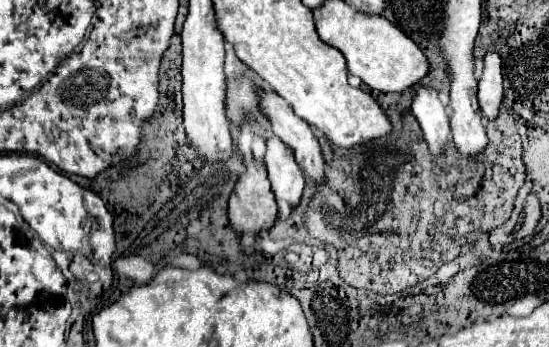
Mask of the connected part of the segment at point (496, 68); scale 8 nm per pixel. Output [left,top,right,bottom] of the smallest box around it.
[478,49,502,119]

